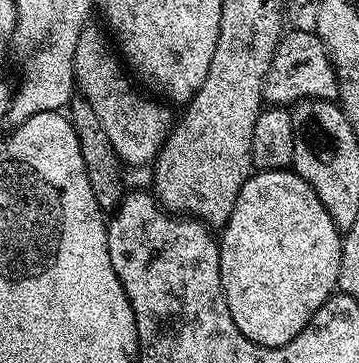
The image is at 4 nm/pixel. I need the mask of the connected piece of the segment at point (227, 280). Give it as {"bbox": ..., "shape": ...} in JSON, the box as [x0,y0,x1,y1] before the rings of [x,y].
{"bbox":[219,169,342,347],"shape":[[[291,169],[282,171],[256,171],[249,175],[248,180],[242,185],[238,193],[238,201],[228,218],[228,224],[219,232],[220,244],[220,280],[226,297],[226,305],[230,309],[230,317],[234,317],[234,325],[250,341],[254,341],[263,347],[281,347],[286,345],[314,317],[314,313],[337,290],[340,282],[340,248],[342,246],[342,232],[334,225],[330,213],[326,213],[326,205],[318,201],[318,193],[312,191],[312,186],[301,175]]]}

